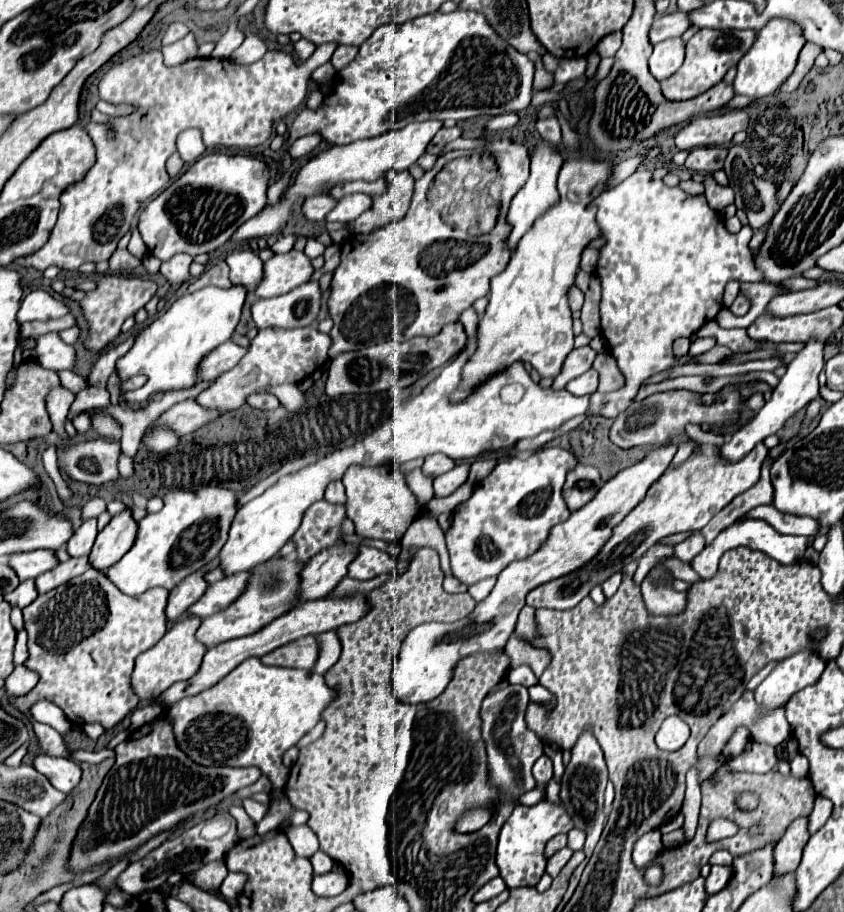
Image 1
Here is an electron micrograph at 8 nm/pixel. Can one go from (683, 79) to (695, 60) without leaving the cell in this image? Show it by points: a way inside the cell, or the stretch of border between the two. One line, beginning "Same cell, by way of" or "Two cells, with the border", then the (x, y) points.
Same cell, by way of (692, 72)

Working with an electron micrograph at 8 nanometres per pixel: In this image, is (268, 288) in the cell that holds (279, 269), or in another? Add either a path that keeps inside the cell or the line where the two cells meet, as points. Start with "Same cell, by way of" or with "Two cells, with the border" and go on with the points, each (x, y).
Same cell, by way of (273, 279)

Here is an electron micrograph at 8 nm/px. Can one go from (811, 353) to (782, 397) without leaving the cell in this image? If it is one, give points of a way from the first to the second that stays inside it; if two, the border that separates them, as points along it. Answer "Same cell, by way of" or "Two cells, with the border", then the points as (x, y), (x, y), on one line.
Same cell, by way of (801, 377)

